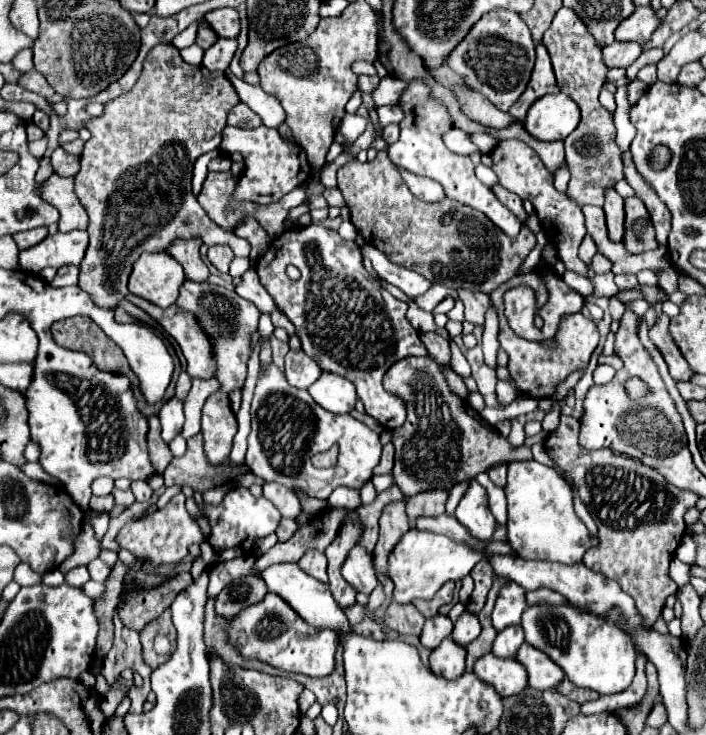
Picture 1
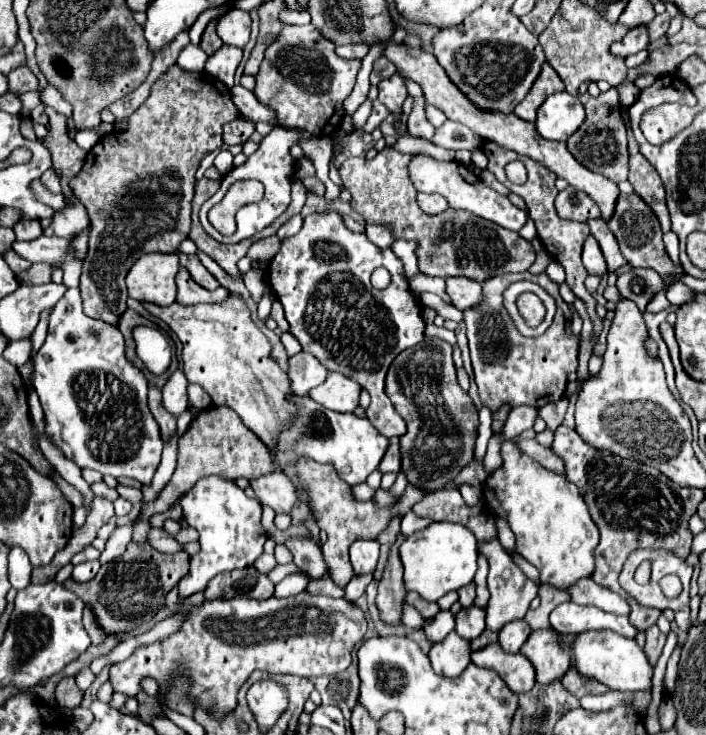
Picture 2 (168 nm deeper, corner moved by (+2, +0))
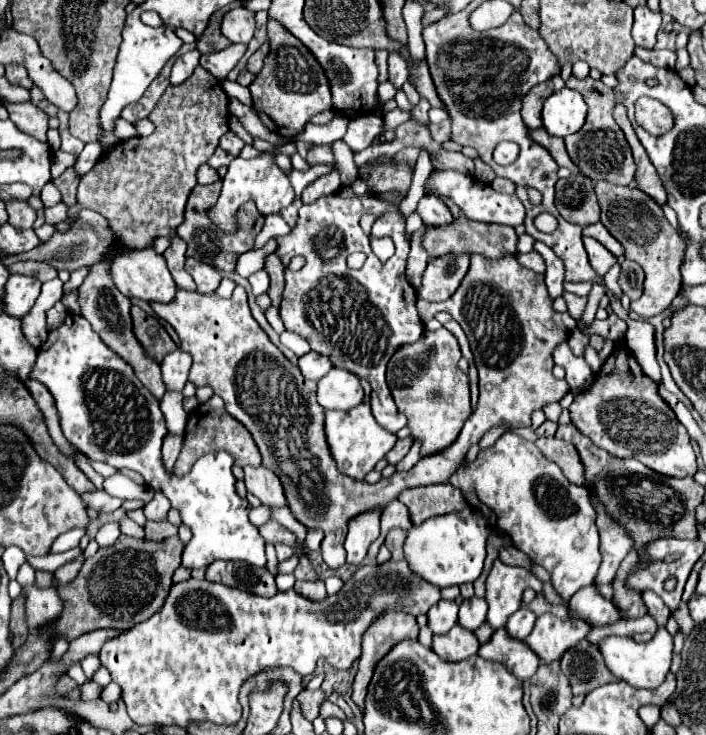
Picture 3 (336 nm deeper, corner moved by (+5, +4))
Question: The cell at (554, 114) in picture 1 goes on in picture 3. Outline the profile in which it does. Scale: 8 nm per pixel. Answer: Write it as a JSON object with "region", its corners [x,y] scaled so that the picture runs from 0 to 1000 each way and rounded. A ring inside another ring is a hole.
{"region":[[[796,120],[785,125],[768,150],[768,171],[779,185],[807,185],[824,174],[830,163],[830,139],[822,125]]]}

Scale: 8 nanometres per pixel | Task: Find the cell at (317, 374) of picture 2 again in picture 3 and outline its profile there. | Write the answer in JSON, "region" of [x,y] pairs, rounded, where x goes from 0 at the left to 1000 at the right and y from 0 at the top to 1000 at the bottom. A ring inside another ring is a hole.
{"region":[[[436,479],[436,482],[422,487],[422,501],[425,501],[431,514],[436,514],[436,517],[453,517],[470,501],[470,493],[462,484],[456,484],[456,482]]]}

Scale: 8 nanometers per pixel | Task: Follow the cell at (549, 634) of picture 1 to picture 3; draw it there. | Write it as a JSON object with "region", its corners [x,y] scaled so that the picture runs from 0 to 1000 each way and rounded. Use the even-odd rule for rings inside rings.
{"region":[[[921,803],[911,805],[909,814],[918,826],[918,834],[933,850],[926,868],[921,873],[907,876],[907,873],[898,873],[890,865],[861,865],[861,868],[850,871],[844,879],[847,879],[850,890],[856,893],[858,909],[875,925],[881,925],[881,928],[887,928],[898,936],[932,936],[941,928],[943,914],[949,912],[949,898],[952,898],[952,865],[943,857],[943,848],[950,838],[950,833],[938,815]]]}

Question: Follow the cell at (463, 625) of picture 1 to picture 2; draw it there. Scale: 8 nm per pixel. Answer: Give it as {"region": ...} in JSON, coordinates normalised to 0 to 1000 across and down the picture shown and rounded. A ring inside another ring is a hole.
{"region":[[[676,824],[656,827],[647,835],[647,854],[644,857],[659,871],[676,868],[687,857],[687,830],[684,827],[676,827]]]}

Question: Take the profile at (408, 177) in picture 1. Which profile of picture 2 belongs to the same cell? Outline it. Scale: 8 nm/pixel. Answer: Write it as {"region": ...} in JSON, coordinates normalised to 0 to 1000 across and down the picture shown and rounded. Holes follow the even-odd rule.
{"region":[[[593,264],[591,267],[593,272],[593,283],[602,288],[602,291],[625,291],[630,288],[636,280],[633,280],[633,272],[627,272],[625,267],[616,267],[616,264]]]}

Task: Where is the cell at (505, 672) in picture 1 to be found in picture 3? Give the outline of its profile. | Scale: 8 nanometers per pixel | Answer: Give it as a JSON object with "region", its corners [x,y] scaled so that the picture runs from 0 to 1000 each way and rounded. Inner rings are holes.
{"region":[[[714,854],[703,857],[694,873],[680,879],[677,893],[694,901],[717,903],[720,914],[739,928],[751,925],[765,906],[765,895],[745,879],[745,873],[722,868]]]}

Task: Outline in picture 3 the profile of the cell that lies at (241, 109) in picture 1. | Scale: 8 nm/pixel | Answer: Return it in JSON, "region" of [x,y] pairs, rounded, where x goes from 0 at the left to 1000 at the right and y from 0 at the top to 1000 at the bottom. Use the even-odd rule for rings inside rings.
{"region":[[[320,180],[314,188],[312,188],[312,199],[320,204],[320,207],[326,207],[326,210],[331,210],[331,212],[337,212],[337,207],[343,204],[343,199],[346,199],[346,190],[343,188],[337,188],[331,180]]]}

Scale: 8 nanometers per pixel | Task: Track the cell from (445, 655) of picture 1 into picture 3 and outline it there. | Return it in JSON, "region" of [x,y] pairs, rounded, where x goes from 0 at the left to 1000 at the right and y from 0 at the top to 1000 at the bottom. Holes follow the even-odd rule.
{"region":[[[649,849],[626,865],[615,865],[612,884],[632,901],[654,901],[677,887],[680,876],[671,865],[671,860],[652,854]]]}

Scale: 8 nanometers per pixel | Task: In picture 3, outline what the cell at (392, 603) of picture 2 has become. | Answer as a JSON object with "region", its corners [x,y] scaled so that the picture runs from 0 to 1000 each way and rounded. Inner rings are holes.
{"region":[[[547,830],[538,838],[533,838],[521,860],[516,860],[510,906],[499,931],[499,952],[510,963],[510,969],[516,969],[516,947],[538,893],[544,893],[567,871],[589,871],[589,865],[592,865],[589,841],[581,838],[578,833],[561,830]]]}

